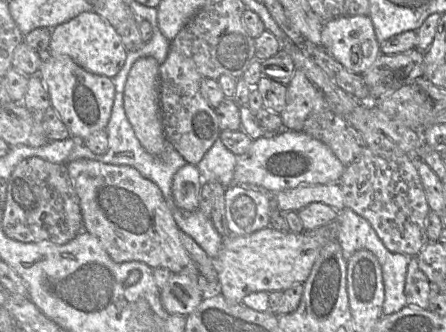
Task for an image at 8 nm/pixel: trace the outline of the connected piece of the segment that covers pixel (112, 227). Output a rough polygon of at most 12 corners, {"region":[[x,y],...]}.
{"region":[[66,163],[83,227],[116,262],[198,273],[160,188]]}

